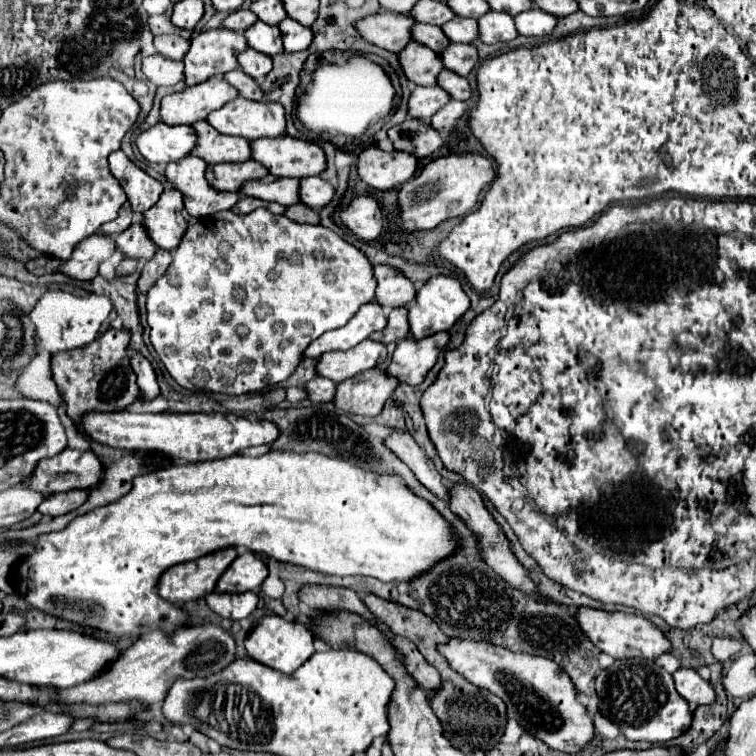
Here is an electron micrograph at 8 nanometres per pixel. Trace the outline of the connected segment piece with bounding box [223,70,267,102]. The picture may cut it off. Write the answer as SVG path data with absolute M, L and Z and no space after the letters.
M235 70L235 72L227 72L227 76L223 76L229 84L233 84L239 94L243 98L249 98L249 100L261 100L261 102L267 102L267 96L265 92L261 90L261 86L251 78L247 76L243 70Z

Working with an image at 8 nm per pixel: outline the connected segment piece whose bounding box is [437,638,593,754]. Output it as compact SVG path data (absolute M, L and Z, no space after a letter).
M449 638L449 642L439 644L437 650L465 680L499 696L507 704L507 716L547 746L571 754L579 752L581 746L593 738L593 722L587 708L577 702L575 686L559 664L541 656L515 654L487 640Z

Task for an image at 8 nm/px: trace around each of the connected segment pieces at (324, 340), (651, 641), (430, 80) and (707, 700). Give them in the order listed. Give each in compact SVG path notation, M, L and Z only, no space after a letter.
M373 300L369 304L363 304L363 308L359 308L359 312L343 328L325 332L323 336L319 336L319 340L313 340L307 346L305 356L317 360L319 356L331 350L349 350L367 340L373 332L383 330L385 326L387 326L385 308Z
M579 606L573 614L579 628L587 636L591 644L595 644L601 652L613 656L613 658L657 658L665 652L669 652L671 644L661 634L657 626L653 626L647 618L639 614L627 614L627 612L607 612L597 610L589 606Z
M415 40L407 44L403 52L399 52L399 62L405 76L419 86L435 86L437 76L443 70L441 56Z
M679 668L673 674L673 680L679 694L693 706L713 704L717 700L713 684L709 680L703 680L695 668Z

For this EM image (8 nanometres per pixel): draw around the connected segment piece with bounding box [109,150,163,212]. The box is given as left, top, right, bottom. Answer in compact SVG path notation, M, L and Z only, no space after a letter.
M115 150L109 156L111 174L123 184L127 200L135 212L145 212L151 208L163 194L163 186L159 180L151 178L139 166L135 166L123 150Z

